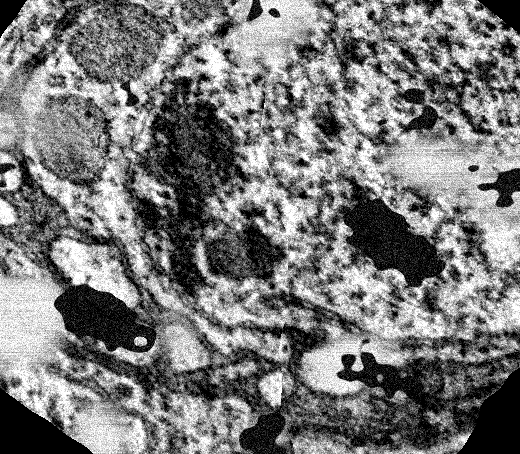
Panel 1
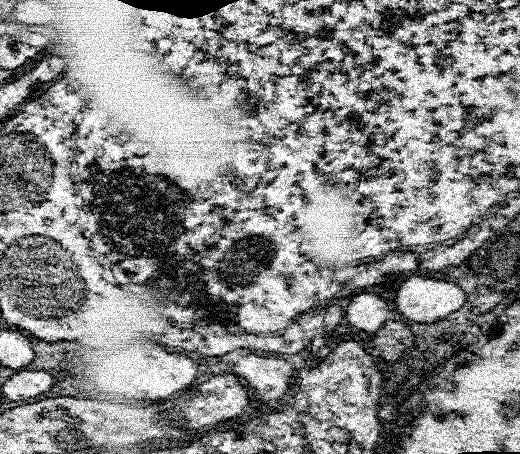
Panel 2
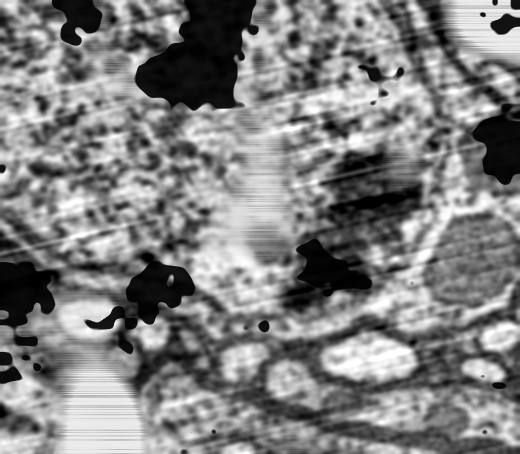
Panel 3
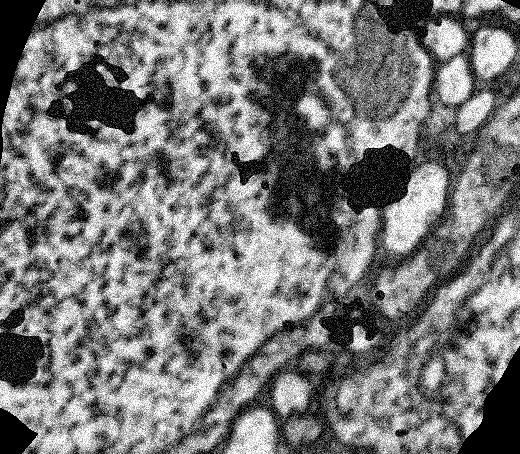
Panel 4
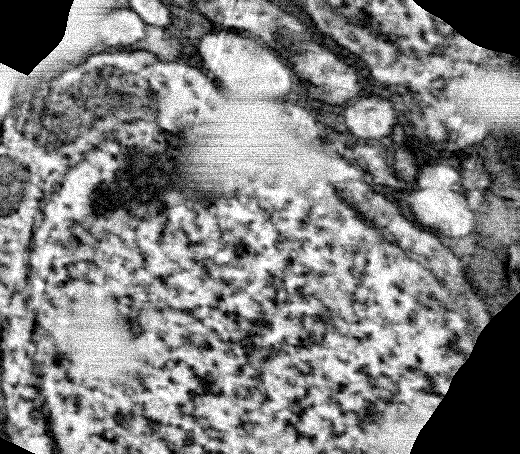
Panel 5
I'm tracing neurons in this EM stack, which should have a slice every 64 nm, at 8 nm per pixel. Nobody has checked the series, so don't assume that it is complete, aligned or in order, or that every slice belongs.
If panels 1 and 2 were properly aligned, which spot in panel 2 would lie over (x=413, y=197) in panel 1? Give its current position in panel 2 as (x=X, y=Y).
(x=380, y=106)

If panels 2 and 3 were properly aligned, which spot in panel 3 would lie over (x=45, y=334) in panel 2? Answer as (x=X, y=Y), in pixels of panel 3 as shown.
(x=470, y=317)

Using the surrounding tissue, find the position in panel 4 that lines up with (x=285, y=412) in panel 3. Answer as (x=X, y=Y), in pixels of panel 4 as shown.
(x=423, y=303)

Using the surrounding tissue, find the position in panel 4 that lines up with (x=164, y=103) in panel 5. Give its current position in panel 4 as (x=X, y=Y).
(x=379, y=129)

